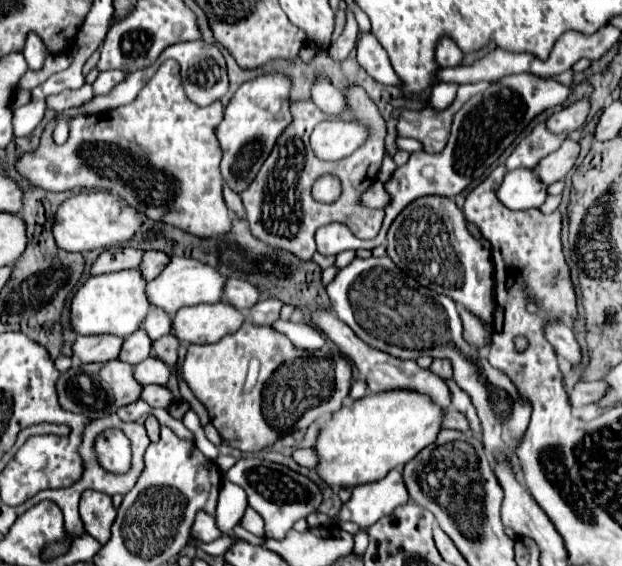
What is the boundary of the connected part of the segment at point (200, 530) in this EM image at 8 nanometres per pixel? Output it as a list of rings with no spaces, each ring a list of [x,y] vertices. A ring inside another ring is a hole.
[[[199,512],[195,522],[193,522],[193,528],[191,528],[191,538],[193,540],[199,540],[199,542],[213,542],[221,536],[221,532],[217,530],[217,524],[215,524],[215,518],[205,514],[205,512]]]

